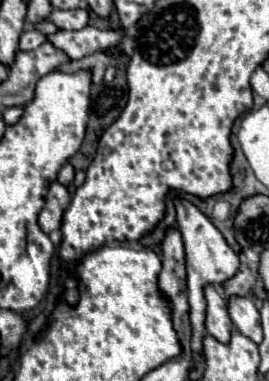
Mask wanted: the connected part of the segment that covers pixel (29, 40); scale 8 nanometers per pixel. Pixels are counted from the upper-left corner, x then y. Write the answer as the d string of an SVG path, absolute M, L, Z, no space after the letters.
M26 29L20 37L20 51L32 51L46 41L46 35L36 33L36 29Z

